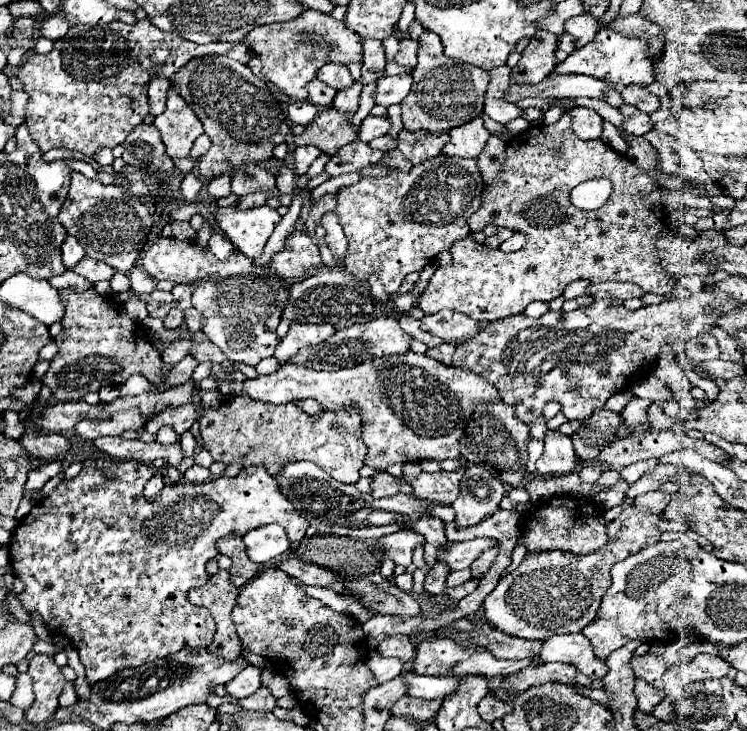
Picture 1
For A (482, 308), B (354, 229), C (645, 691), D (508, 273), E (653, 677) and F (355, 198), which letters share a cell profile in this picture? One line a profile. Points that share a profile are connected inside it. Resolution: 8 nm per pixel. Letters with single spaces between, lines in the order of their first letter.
A D
B F
C
E

